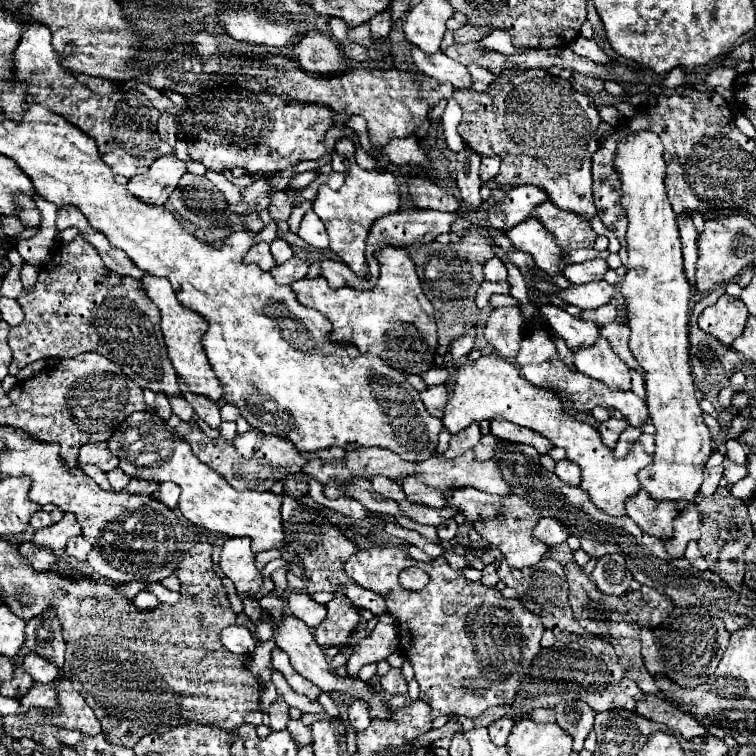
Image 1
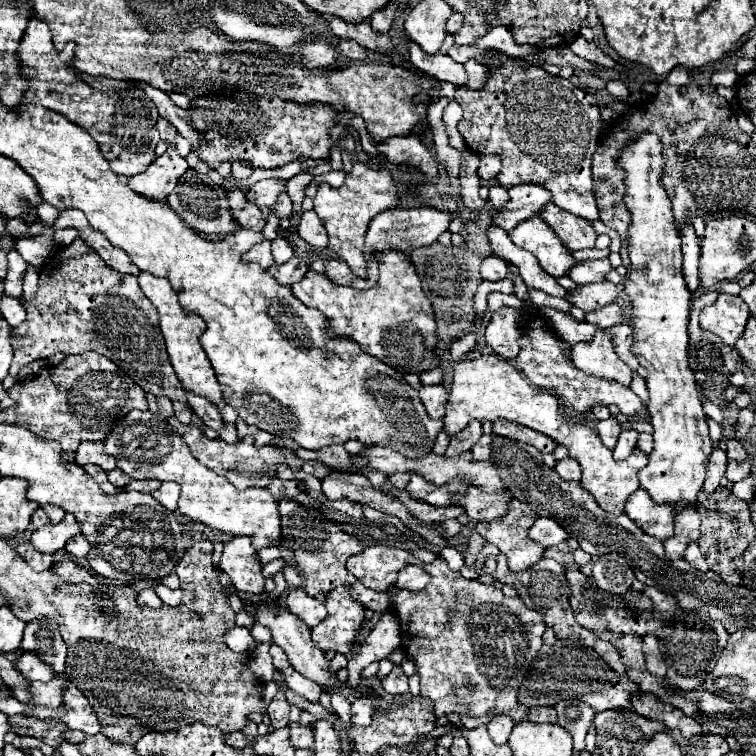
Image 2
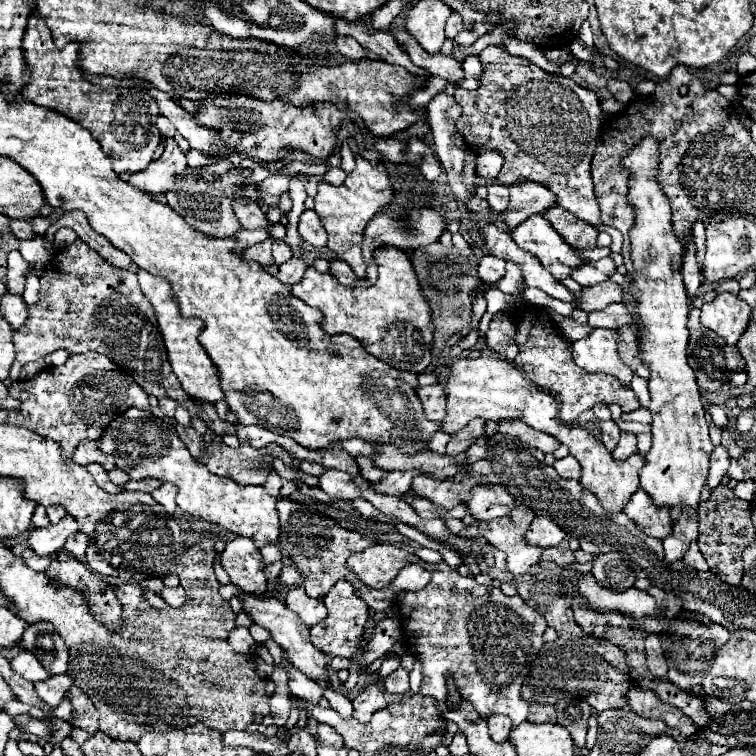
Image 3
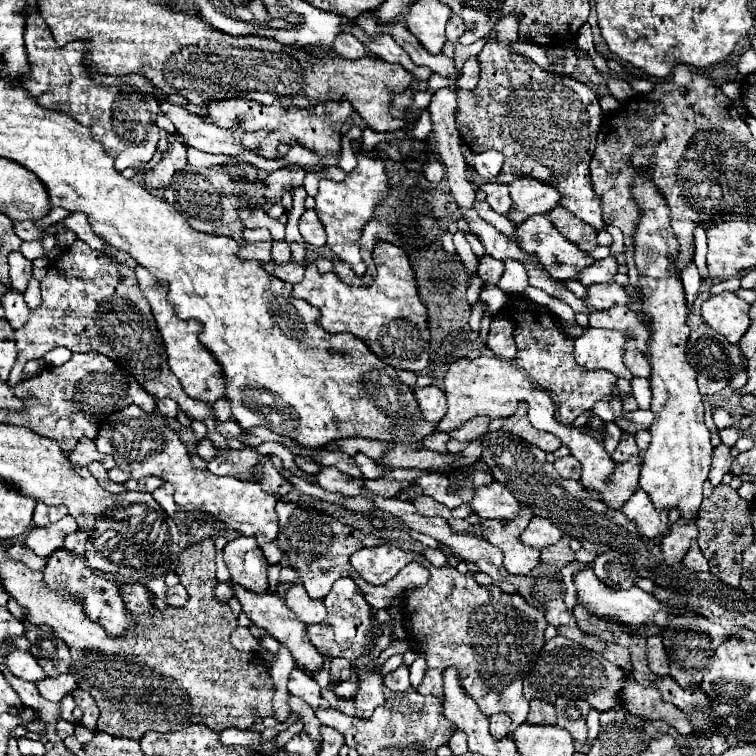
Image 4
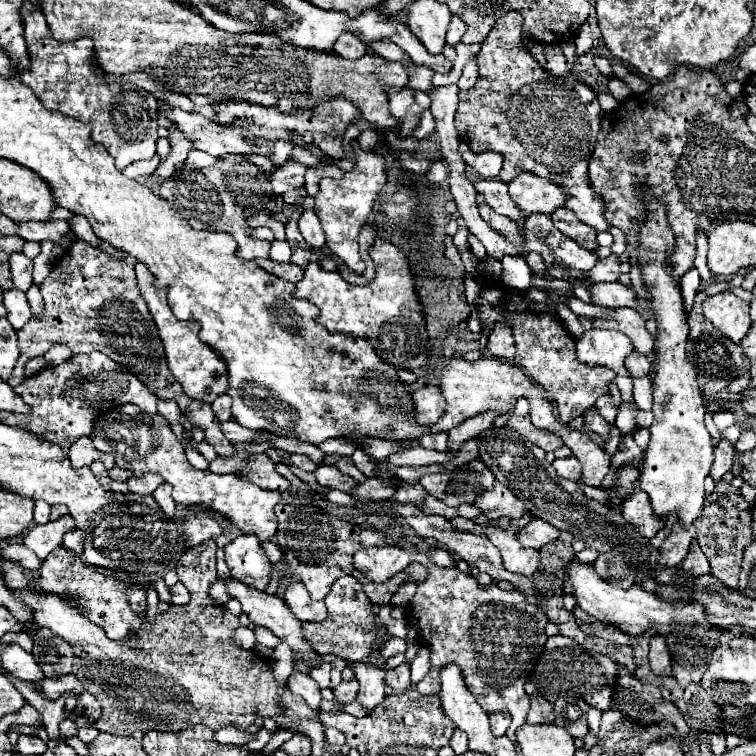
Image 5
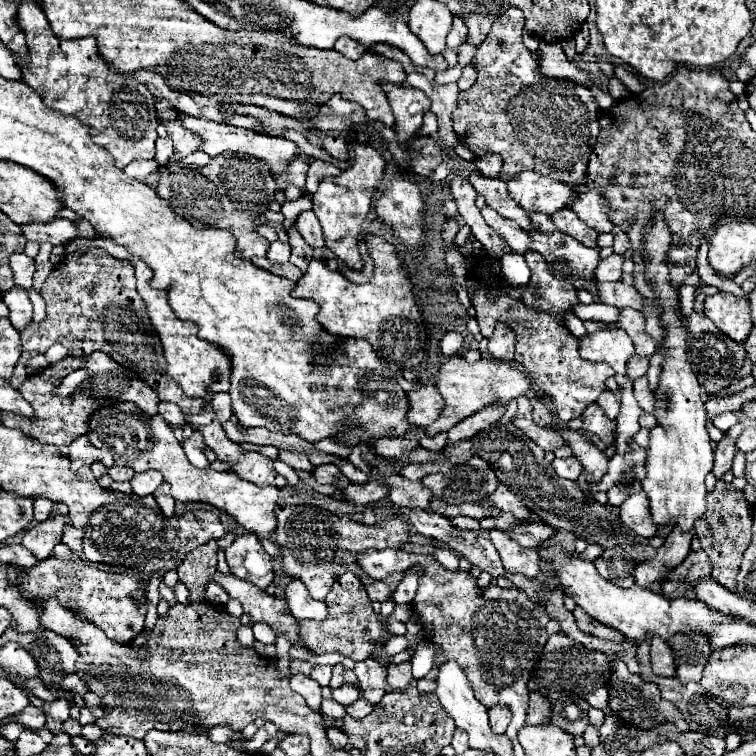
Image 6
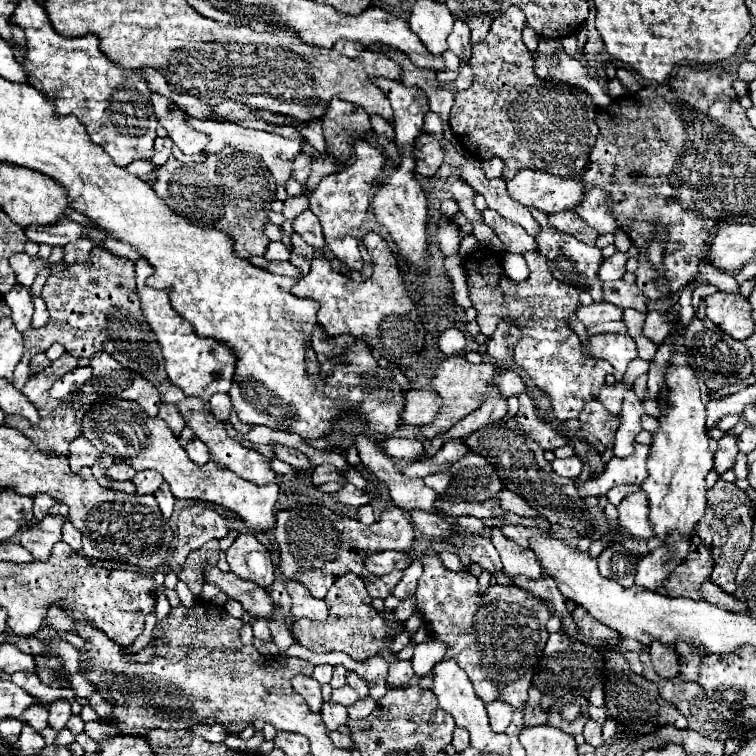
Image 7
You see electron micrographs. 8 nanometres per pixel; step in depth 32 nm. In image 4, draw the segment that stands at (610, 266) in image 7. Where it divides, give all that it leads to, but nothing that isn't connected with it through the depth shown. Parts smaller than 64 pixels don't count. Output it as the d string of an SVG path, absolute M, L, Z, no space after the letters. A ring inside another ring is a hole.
M608 256L604 260L596 260L592 266L584 268L584 272L580 272L580 276L576 276L576 280L584 286L592 286L592 284L614 280L616 272L618 272L618 264L616 264L614 256Z

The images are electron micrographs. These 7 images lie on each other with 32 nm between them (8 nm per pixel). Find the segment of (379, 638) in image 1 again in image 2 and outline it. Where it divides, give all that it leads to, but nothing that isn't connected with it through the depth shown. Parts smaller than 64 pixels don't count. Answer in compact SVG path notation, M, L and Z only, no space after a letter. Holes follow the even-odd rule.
M384 612L378 620L378 624L374 626L374 630L362 640L362 644L356 648L354 656L348 662L348 674L350 674L350 682L358 682L360 678L360 670L376 660L384 660L388 658L398 646L400 646L400 632L398 630L398 618Z

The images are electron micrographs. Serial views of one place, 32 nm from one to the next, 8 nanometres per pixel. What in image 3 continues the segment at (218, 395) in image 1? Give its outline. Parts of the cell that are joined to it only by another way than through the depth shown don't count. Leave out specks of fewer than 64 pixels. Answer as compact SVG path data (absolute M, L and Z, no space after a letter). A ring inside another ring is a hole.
M138 270L138 282L140 282L144 296L152 302L152 306L156 310L160 332L162 332L162 338L164 338L164 344L166 344L166 350L168 350L168 360L170 360L172 370L178 376L182 388L186 390L186 394L190 394L194 398L202 398L202 400L212 402L212 404L220 402L222 400L222 388L220 388L216 366L212 364L206 350L198 342L198 336L204 330L204 322L200 318L194 318L194 316L188 320L180 314L180 308L178 308L176 300L172 298L172 288L164 278L156 278L146 270Z

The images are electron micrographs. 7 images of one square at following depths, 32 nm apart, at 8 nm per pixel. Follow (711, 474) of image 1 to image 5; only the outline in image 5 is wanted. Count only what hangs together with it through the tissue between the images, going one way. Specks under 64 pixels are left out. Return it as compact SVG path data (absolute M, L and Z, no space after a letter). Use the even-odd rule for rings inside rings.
M720 440L720 444L714 448L714 464L710 470L710 476L714 482L720 482L722 476L732 468L734 462L734 446L726 440Z

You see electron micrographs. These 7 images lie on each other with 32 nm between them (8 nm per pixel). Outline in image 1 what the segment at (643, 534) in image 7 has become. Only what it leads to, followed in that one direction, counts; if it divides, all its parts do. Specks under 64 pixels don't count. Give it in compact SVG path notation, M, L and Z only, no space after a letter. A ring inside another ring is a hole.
M640 490L632 500L626 500L626 514L650 536L670 538L672 520L680 514L672 500L652 500L648 492Z

